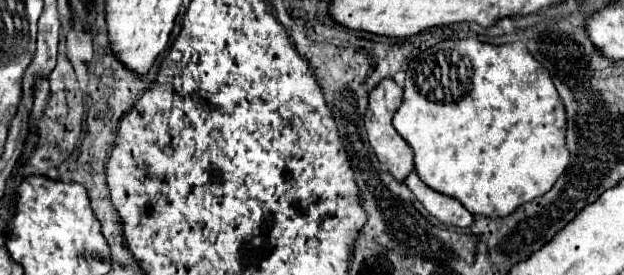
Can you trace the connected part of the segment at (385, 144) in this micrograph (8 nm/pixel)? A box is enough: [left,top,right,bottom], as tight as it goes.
[365,79,415,181]

